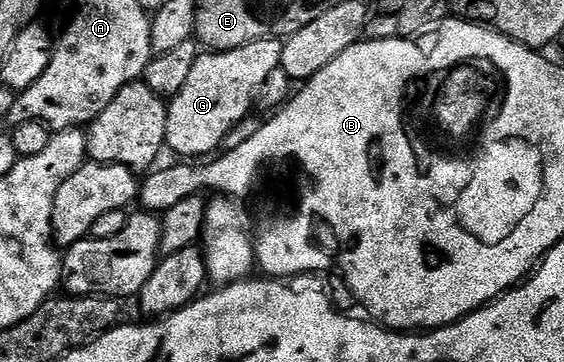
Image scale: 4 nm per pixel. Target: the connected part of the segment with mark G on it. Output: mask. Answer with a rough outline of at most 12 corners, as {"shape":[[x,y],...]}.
{"shape":[[281,39],[198,54],[167,103],[177,157],[212,156],[281,65]]}

